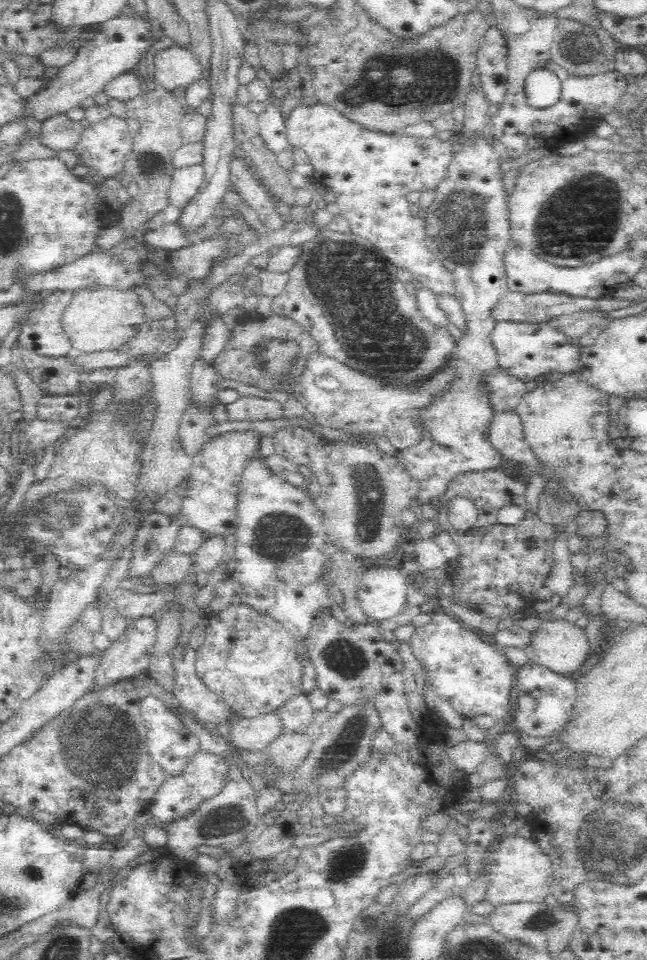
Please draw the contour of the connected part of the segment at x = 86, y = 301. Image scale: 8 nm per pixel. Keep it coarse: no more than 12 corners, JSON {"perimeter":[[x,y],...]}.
{"perimeter":[[80,288],[59,318],[74,353],[127,344],[145,321],[130,288]]}

